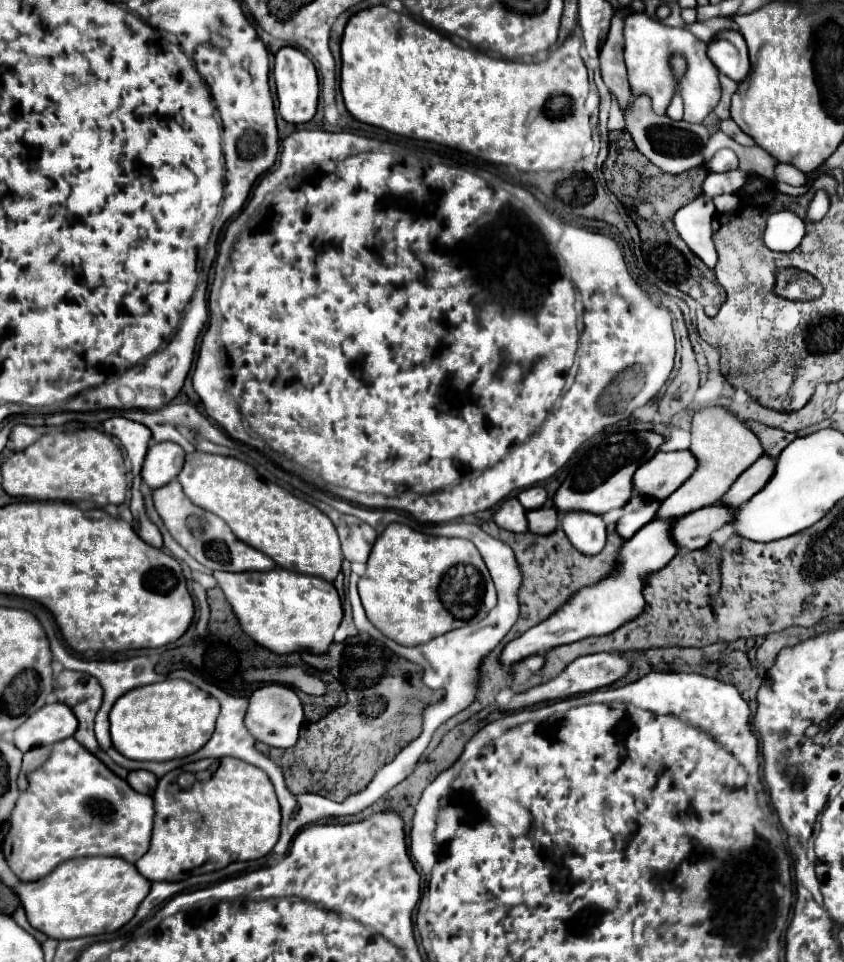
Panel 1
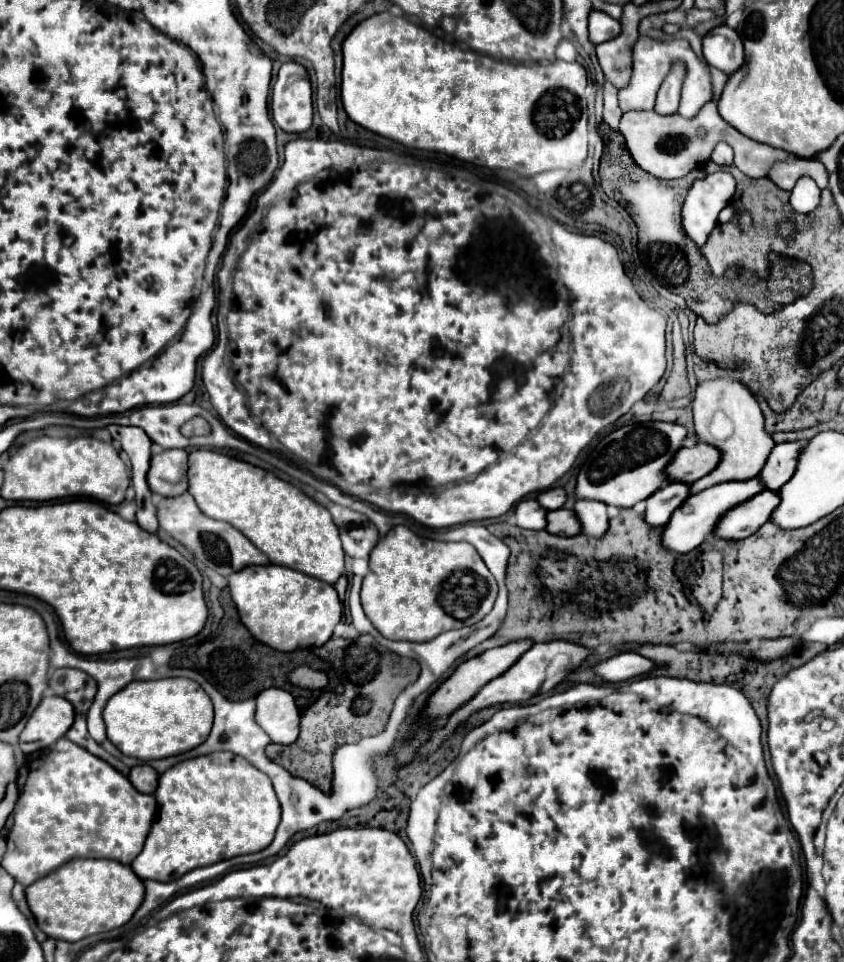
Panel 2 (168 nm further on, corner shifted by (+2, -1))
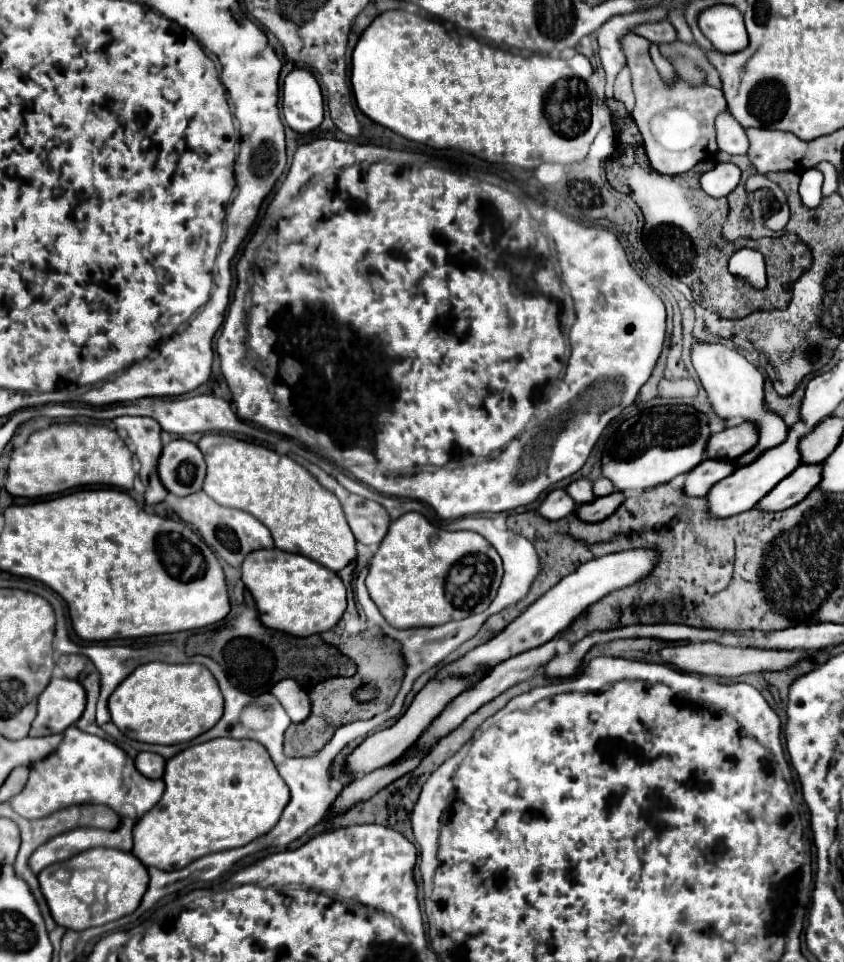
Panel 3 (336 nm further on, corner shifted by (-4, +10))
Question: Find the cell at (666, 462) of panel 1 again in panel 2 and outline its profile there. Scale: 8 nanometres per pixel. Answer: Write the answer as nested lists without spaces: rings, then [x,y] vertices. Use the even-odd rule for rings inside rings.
[[[697,443],[695,447],[683,447],[673,463],[667,469],[667,475],[671,481],[683,481],[683,483],[695,483],[697,479],[709,475],[721,459],[721,451],[709,443]]]

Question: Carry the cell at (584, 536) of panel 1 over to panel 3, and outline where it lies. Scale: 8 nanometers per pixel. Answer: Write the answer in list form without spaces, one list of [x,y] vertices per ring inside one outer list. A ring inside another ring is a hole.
[[[599,478],[599,480],[593,482],[593,494],[595,496],[609,496],[613,492],[615,492],[615,488],[607,478]]]

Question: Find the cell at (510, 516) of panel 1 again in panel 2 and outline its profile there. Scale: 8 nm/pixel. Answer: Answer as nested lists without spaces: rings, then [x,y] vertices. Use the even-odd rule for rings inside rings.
[[[523,499],[515,509],[515,519],[521,529],[545,529],[547,509],[543,509],[537,499]]]

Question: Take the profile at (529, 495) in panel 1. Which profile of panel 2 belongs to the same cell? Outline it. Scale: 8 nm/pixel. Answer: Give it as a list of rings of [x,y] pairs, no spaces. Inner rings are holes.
[[[563,487],[549,489],[549,491],[545,491],[545,493],[539,493],[537,501],[539,501],[545,509],[549,509],[549,511],[553,511],[553,509],[561,509],[561,507],[565,505],[565,501],[567,501],[567,493],[565,493]]]

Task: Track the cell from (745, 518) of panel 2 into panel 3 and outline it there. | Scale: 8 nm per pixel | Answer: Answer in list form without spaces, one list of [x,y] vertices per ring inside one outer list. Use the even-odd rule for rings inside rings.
[[[819,464],[799,466],[795,472],[791,472],[791,476],[781,480],[767,496],[763,496],[763,500],[759,500],[755,508],[759,508],[761,512],[779,512],[791,508],[799,504],[799,500],[803,500],[817,482]]]

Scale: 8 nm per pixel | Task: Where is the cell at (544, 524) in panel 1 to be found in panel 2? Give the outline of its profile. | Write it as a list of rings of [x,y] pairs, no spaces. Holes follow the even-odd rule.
[[[557,509],[547,513],[547,531],[553,535],[579,535],[581,533],[581,523],[577,523],[577,515],[569,509]]]

